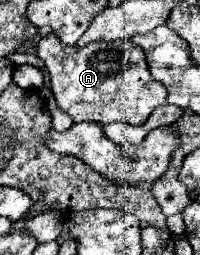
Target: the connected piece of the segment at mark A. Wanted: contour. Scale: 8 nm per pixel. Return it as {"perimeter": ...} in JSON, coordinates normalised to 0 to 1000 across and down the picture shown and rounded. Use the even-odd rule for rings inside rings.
{"perimeter":[[[270,133],[200,149],[180,180],[190,227],[220,235],[260,298],[260,361],[290,424],[380,478],[640,478],[700,494],[770,424],[830,408],[830,345],[790,329],[740,275],[710,188],[650,157],[470,165],[430,188],[350,188]]]}

